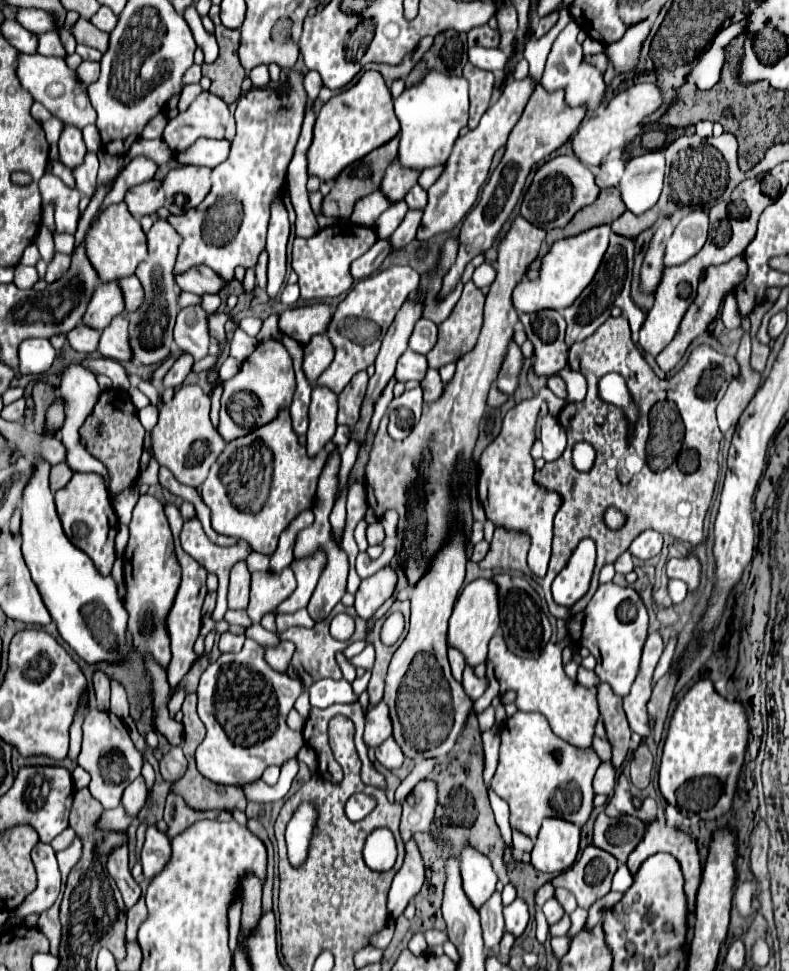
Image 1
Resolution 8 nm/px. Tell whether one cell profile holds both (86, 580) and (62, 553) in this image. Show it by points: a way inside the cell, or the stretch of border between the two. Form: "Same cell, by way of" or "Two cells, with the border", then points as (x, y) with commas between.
Same cell, by way of (70, 569)

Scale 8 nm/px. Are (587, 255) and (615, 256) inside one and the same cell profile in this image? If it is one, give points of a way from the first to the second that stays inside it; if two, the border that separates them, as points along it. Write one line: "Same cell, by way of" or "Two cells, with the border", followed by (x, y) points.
Two cells, with the border (579, 294), (586, 290), (586, 287), (593, 281), (601, 265), (601, 260), (603, 260), (605, 252), (609, 247), (610, 235), (612, 233)

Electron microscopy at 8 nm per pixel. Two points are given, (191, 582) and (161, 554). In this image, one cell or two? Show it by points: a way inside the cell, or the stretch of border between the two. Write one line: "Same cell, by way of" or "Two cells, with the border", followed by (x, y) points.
Two cells, with the border (166, 515), (172, 537), (174, 538), (176, 559), (181, 567), (182, 574), (177, 595), (168, 614)

